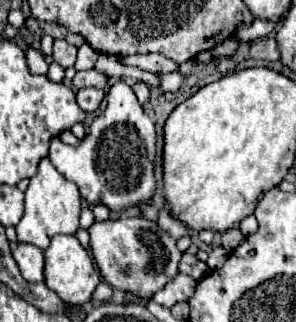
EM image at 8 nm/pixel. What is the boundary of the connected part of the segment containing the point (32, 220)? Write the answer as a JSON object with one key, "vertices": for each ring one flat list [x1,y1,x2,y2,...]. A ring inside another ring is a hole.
{"vertices":[[50,159,40,161,38,173,30,179,30,185,26,189,26,211,20,223,16,225,18,241,36,245,40,251,46,251,54,235,74,235,78,231,78,215,82,209,82,197,78,193,78,187,64,179]]}

